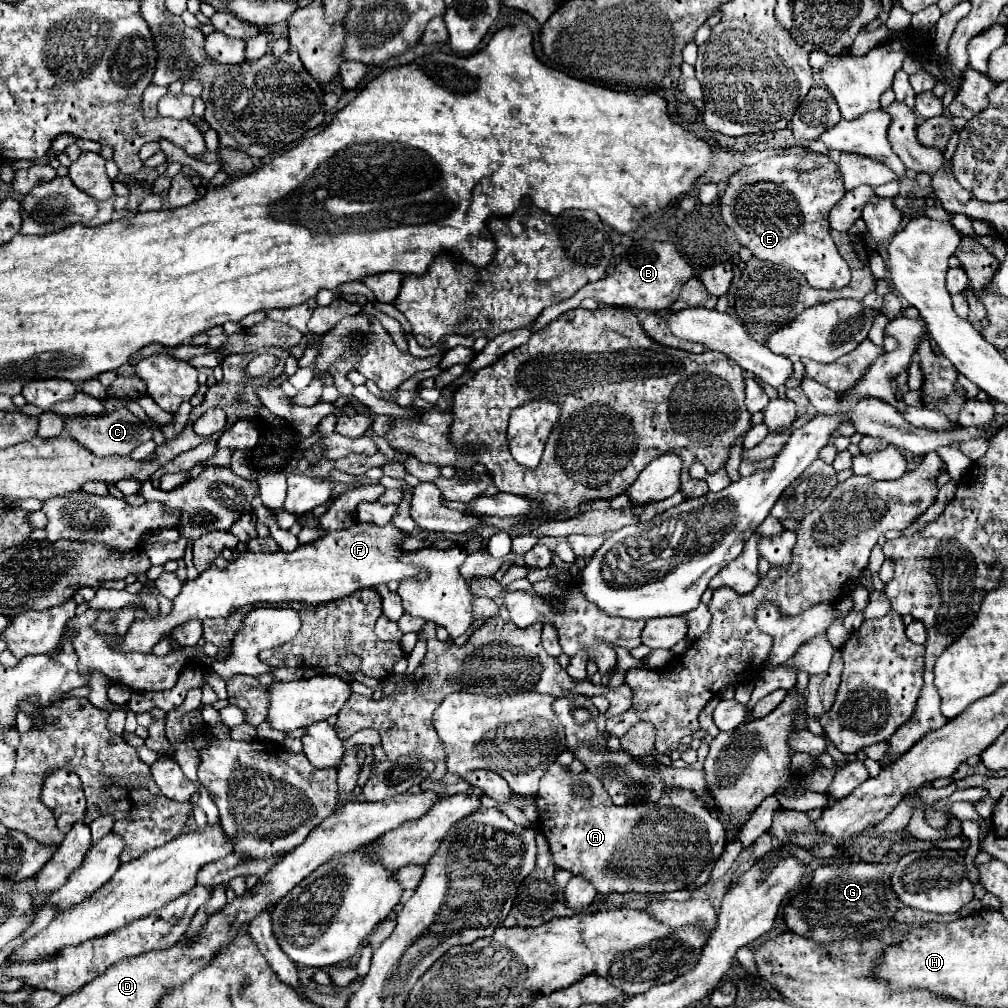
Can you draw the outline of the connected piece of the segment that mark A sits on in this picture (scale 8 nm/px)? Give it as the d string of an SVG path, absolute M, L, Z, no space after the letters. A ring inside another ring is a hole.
M552 762L548 766L548 772L540 780L540 790L536 794L536 806L538 806L538 826L544 832L554 864L558 868L570 870L576 876L584 876L590 880L598 894L610 894L610 892L672 892L672 890L692 890L702 886L714 864L718 862L720 854L724 852L724 846L728 842L724 824L720 818L704 808L696 796L682 790L668 790L662 794L662 798L650 806L616 806L608 792L602 786L602 780L596 778L590 772L582 772L578 776L570 776L566 766L560 766L558 762ZM586 784L590 786L592 794L590 798L582 798L582 794L576 792L576 786Z

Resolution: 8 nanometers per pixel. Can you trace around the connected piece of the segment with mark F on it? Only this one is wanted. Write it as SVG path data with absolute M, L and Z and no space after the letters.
M352 524L342 530L326 532L320 540L312 544L302 544L294 552L244 552L228 568L208 568L196 580L186 582L180 596L174 600L174 610L168 616L160 612L150 616L146 610L138 608L136 620L128 630L128 636L124 636L124 644L120 644L120 648L150 652L152 646L158 640L166 638L176 624L182 624L192 618L226 618L246 604L322 604L350 596L356 590L388 584L390 580L400 582L404 578L418 578L420 582L424 582L424 570L400 560L404 554L400 544L406 536L408 534L396 528L394 524Z

